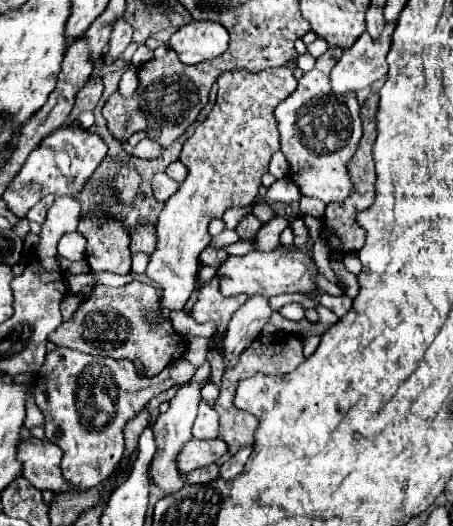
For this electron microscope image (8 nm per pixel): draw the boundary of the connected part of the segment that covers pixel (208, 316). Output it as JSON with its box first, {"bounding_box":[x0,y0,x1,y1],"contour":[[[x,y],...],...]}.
{"bounding_box":[190,280,246,332],"contour":[[[210,280],[208,284],[200,286],[198,300],[192,306],[190,316],[196,322],[208,322],[214,320],[218,324],[218,332],[226,330],[226,324],[230,322],[230,316],[246,302],[246,296],[236,298],[224,298],[218,292],[218,280]]]}

